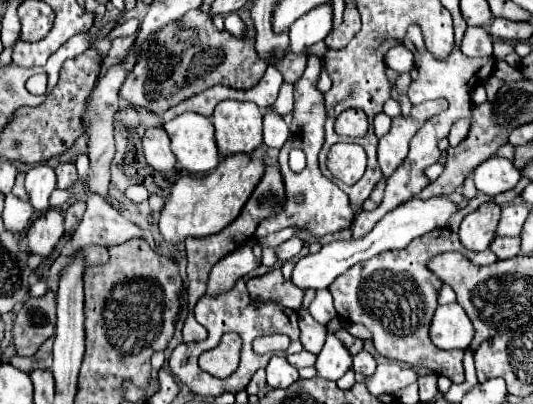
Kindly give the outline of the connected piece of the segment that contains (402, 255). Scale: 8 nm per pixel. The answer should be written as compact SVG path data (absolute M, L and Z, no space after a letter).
M432 231L426 233L424 237L418 237L404 249L380 253L368 261L356 263L348 273L338 277L328 289L334 297L334 305L342 307L348 313L348 321L362 323L364 327L370 329L370 333L374 335L376 351L380 355L392 361L408 363L412 367L432 369L438 375L450 377L452 383L462 383L464 351L436 349L428 337L430 317L438 307L436 297L442 283L436 281L432 273L428 273L426 263L436 253L444 253L444 251L460 251L472 263L484 263L484 265L490 265L498 259L490 249L486 251L466 249L456 233L448 235L448 231Z

